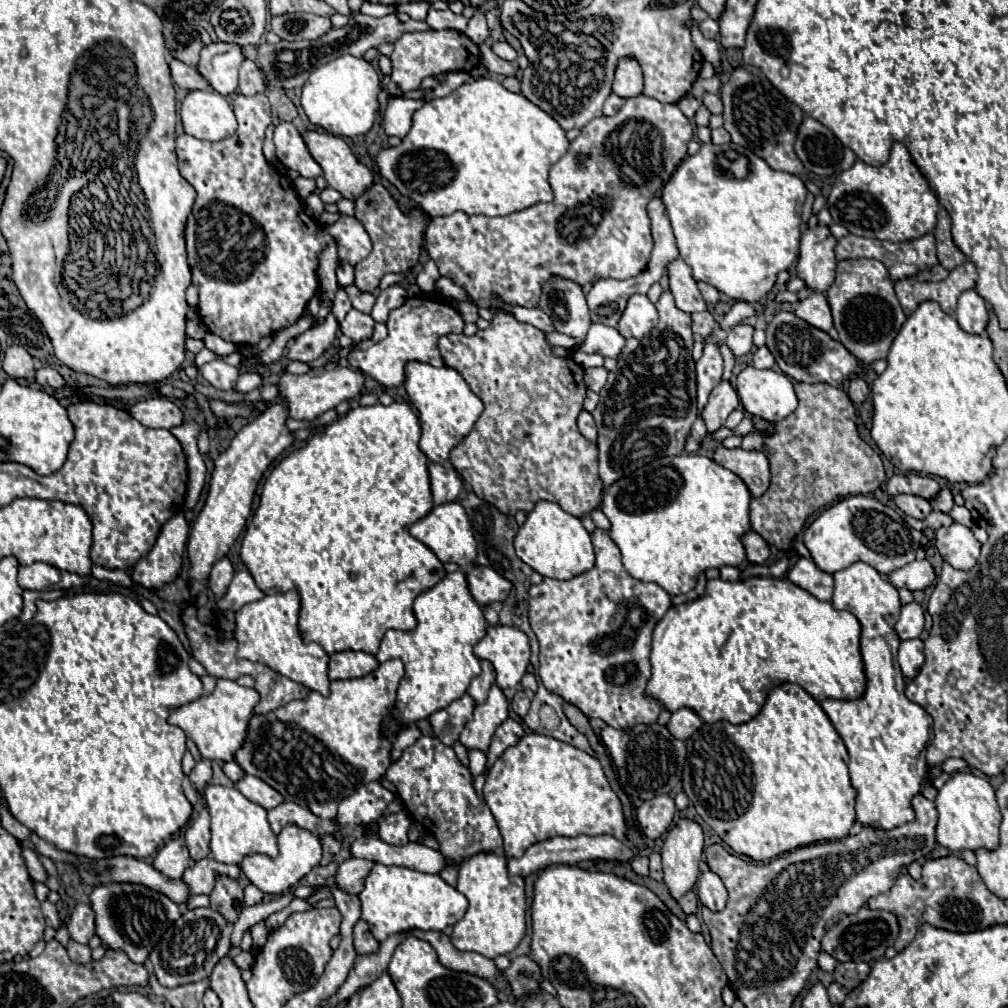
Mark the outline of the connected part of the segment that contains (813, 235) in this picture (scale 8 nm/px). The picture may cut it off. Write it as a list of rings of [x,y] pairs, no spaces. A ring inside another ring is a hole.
[[[814,226],[806,228],[800,240],[800,260],[798,260],[798,276],[806,282],[806,286],[826,292],[834,282],[836,258],[834,244],[838,240],[832,236],[830,226]]]

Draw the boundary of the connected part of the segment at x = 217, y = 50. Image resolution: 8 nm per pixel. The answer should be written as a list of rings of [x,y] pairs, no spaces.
[[[212,42],[200,54],[198,72],[210,82],[210,86],[222,94],[230,96],[238,88],[238,68],[244,60],[240,44]]]

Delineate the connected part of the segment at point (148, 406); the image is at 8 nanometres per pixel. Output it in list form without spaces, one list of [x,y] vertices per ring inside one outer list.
[[[152,398],[130,406],[130,414],[148,428],[174,428],[184,422],[184,412],[168,398]]]

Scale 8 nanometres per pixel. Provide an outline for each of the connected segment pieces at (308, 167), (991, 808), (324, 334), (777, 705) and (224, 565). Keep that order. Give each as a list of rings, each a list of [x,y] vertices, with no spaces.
[[[280,122],[276,126],[274,144],[276,156],[286,168],[298,172],[304,178],[316,178],[322,174],[322,168],[312,160],[310,150],[304,146],[306,142],[302,140],[302,134],[292,122]]]
[[[956,772],[952,778],[938,790],[936,798],[936,808],[938,808],[938,826],[936,826],[936,836],[938,842],[960,854],[962,850],[972,850],[976,852],[978,848],[994,850],[1000,844],[998,838],[998,828],[1000,828],[1000,810],[996,804],[996,794],[994,788],[986,778],[978,778],[974,774],[966,772]]]
[[[330,314],[326,318],[324,324],[300,334],[298,338],[294,338],[288,346],[288,360],[298,360],[298,362],[314,362],[324,350],[330,348],[330,344],[336,338],[336,330],[338,330],[338,322],[336,318]]]
[[[788,682],[774,688],[762,710],[746,724],[704,724],[686,740],[686,748],[688,756],[682,774],[684,792],[702,820],[712,826],[736,854],[766,862],[800,846],[846,838],[856,820],[856,792],[848,776],[846,746],[822,706],[798,684]]]
[[[226,556],[216,560],[214,566],[212,566],[212,572],[210,572],[210,588],[212,588],[212,592],[216,596],[222,596],[224,590],[228,588],[228,584],[230,584],[232,576],[234,576],[234,570],[232,570],[230,560]]]

